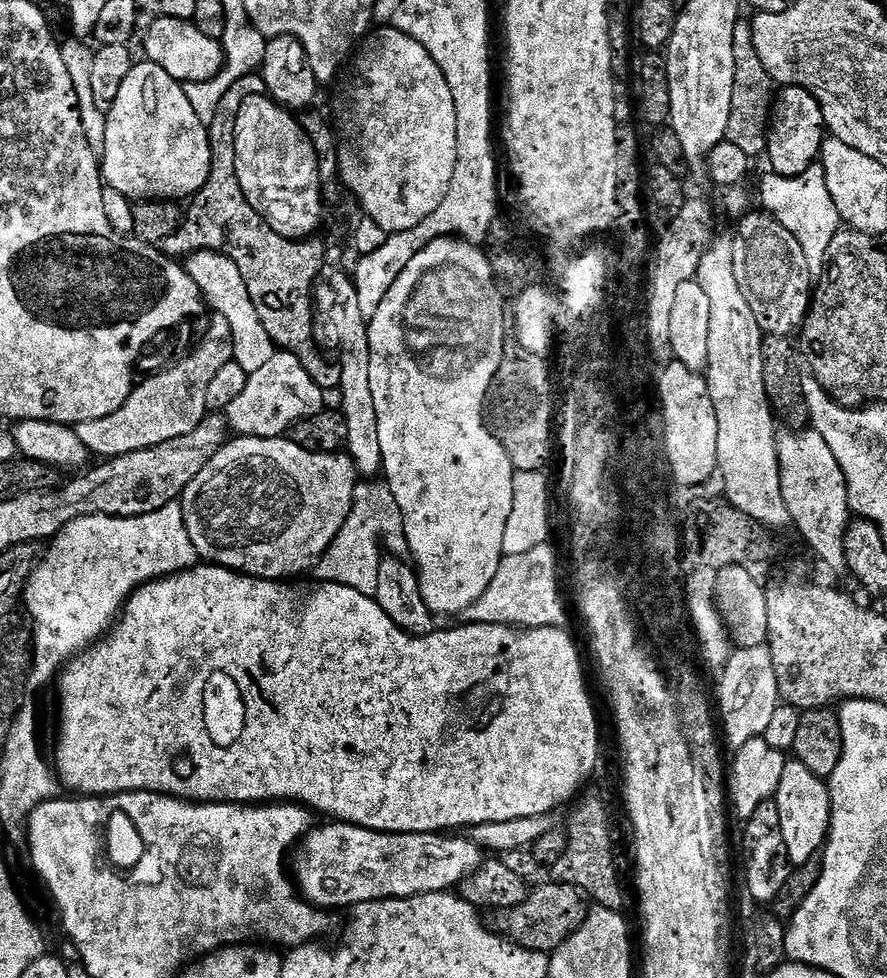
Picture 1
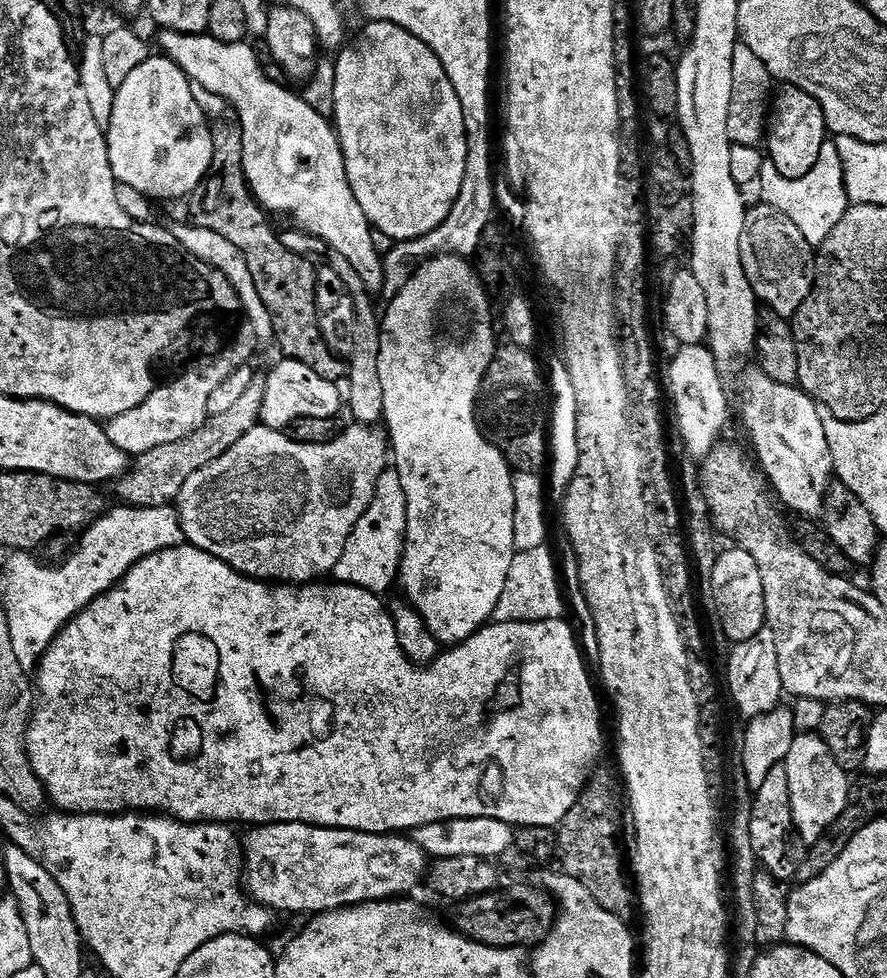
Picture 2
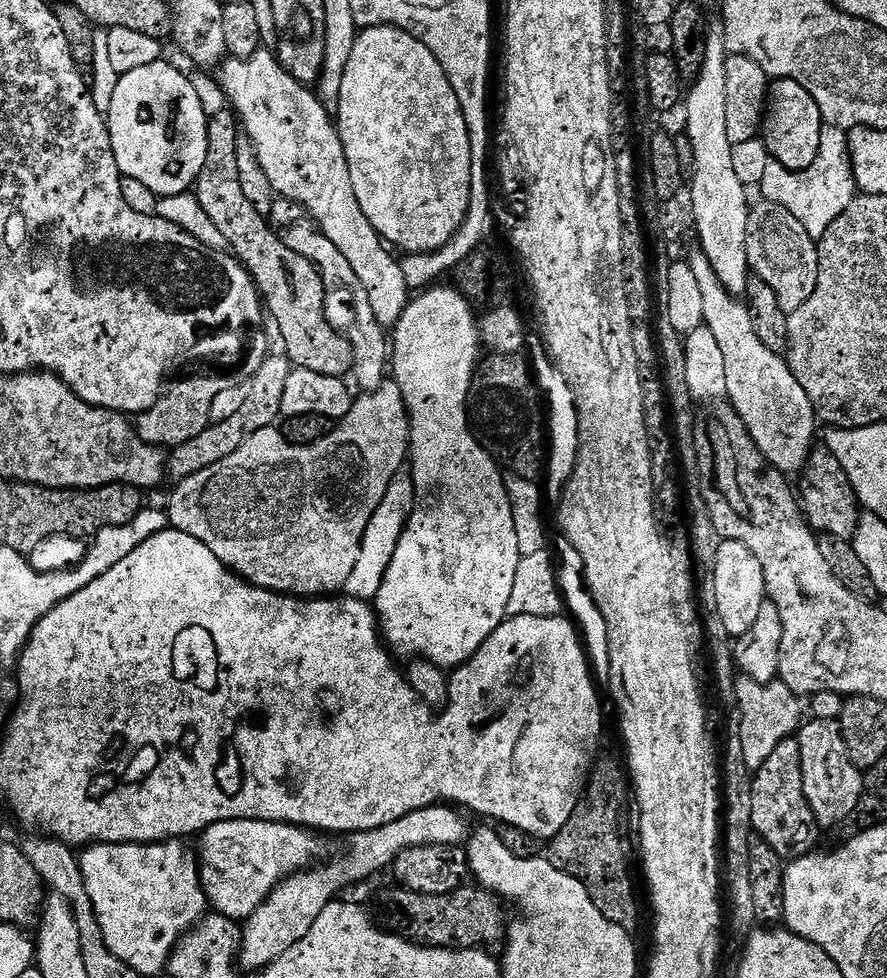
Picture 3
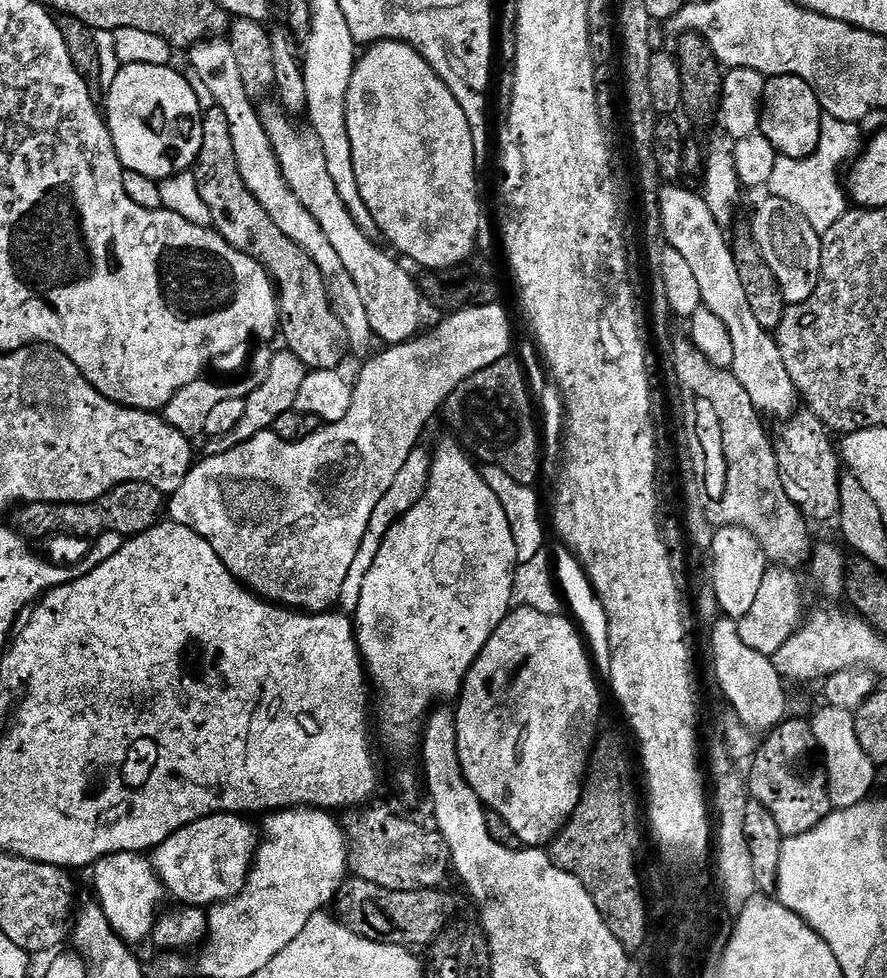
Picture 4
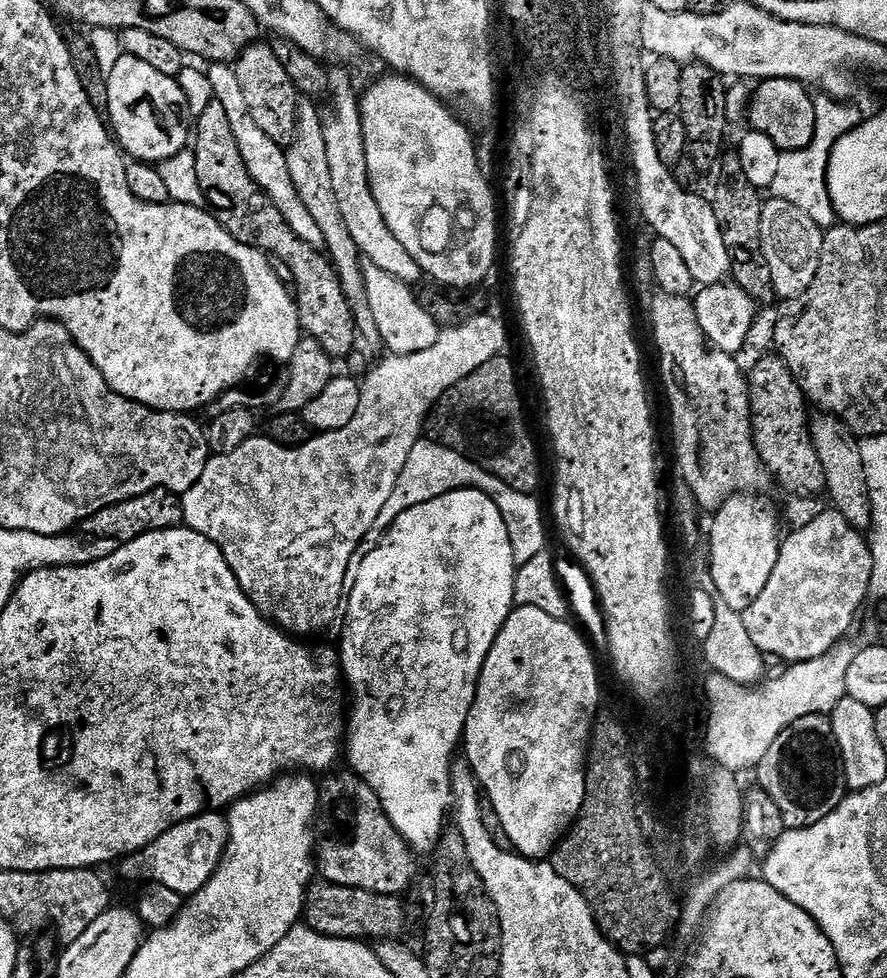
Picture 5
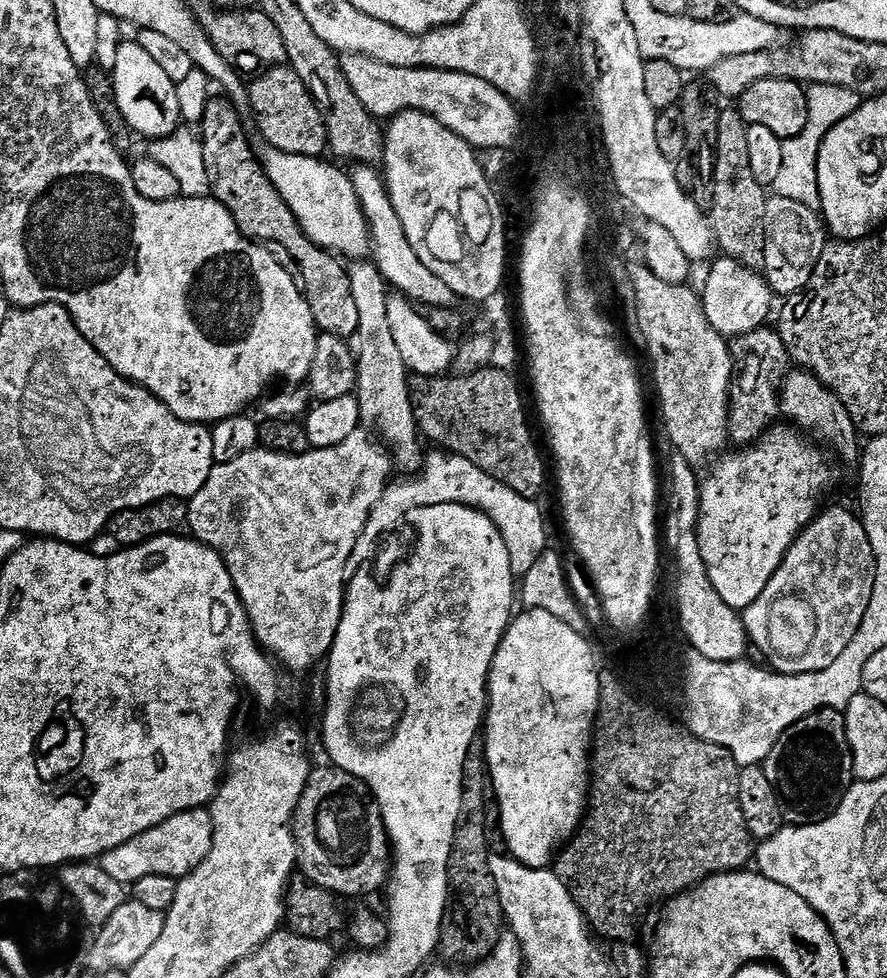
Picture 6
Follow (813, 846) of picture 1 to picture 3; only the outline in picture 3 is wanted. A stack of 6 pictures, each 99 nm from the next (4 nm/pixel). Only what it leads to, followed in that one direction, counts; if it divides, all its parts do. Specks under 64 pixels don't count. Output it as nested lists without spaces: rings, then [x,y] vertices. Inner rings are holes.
[[[811,719],[810,723],[807,721],[799,729],[796,739],[800,743],[800,765],[804,775],[804,793],[817,825],[821,829],[832,828],[835,824],[840,823],[843,825],[851,817],[854,806],[858,806],[858,802],[864,797],[865,773],[856,768],[852,759],[848,757],[839,721],[837,719]]]

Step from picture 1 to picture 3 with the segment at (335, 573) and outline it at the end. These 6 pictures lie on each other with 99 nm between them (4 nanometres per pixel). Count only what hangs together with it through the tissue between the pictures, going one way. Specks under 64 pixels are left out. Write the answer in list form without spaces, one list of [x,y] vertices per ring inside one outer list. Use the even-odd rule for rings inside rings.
[[[404,474],[392,481],[392,485],[386,490],[386,498],[382,498],[378,510],[374,510],[366,526],[366,534],[360,543],[358,564],[354,566],[354,574],[350,574],[346,585],[347,595],[353,596],[355,600],[375,601],[382,586],[382,578],[390,566],[390,558],[394,558],[398,538],[402,538],[408,518],[417,503],[416,485],[412,483],[411,475]]]

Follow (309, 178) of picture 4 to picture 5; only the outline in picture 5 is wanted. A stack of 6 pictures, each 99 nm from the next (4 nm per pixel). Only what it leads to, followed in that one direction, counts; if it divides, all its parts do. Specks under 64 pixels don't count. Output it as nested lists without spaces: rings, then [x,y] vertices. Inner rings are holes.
[[[372,263],[364,264],[366,282],[366,302],[374,313],[374,322],[378,322],[378,334],[383,347],[394,356],[418,354],[418,350],[430,350],[440,337],[440,325],[430,318],[430,314],[420,305],[420,297],[409,285],[403,284],[394,274],[380,270]]]

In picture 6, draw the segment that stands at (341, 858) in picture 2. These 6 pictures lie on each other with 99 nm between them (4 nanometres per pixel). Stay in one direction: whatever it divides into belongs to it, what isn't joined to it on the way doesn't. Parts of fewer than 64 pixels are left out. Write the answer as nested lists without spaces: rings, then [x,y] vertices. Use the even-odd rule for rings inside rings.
[[[205,807],[195,808],[172,815],[166,822],[152,827],[145,834],[138,834],[122,846],[105,852],[99,857],[98,863],[110,878],[125,886],[134,885],[137,880],[153,874],[179,880],[183,876],[188,876],[205,860],[212,842],[211,811]]]

